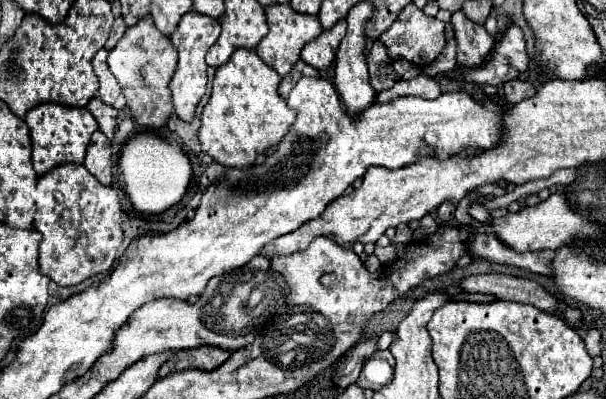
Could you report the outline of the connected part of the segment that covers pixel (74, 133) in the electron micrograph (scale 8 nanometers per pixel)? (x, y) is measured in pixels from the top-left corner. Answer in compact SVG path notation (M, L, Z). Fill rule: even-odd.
M44 102L42 106L32 108L24 120L30 128L32 164L38 174L46 174L54 166L60 166L66 162L82 164L90 136L98 130L94 116L86 108L72 108L72 106L54 104L54 102Z

